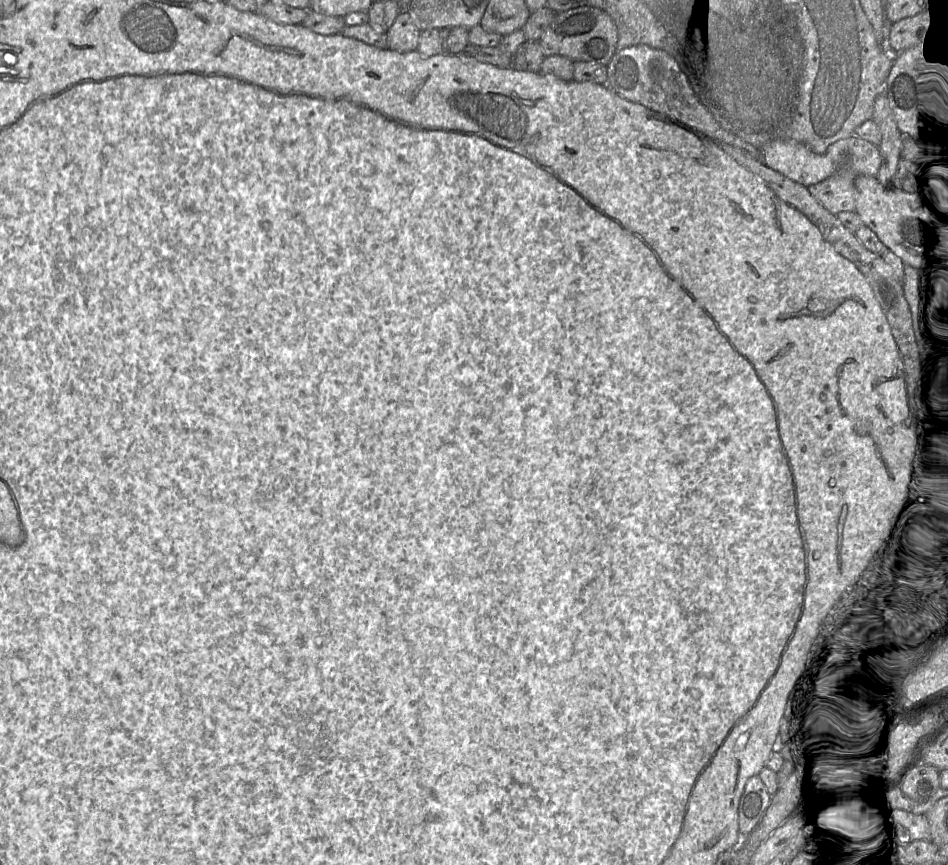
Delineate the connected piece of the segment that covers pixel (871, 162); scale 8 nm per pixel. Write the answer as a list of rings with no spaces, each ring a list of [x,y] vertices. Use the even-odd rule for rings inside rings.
[[[852,135],[831,144],[825,155],[832,160],[835,167],[834,173],[817,184],[807,186],[808,191],[832,214],[855,211],[857,199],[855,179],[860,175],[877,177],[882,164],[879,148],[856,135]]]

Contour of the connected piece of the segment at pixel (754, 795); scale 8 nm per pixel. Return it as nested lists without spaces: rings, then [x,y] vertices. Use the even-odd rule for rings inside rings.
[[[758,775],[748,779],[738,807],[741,836],[748,836],[759,824],[771,803],[771,796]]]

